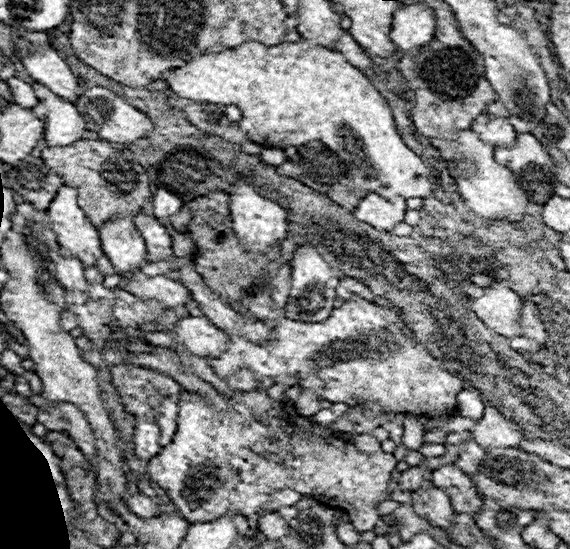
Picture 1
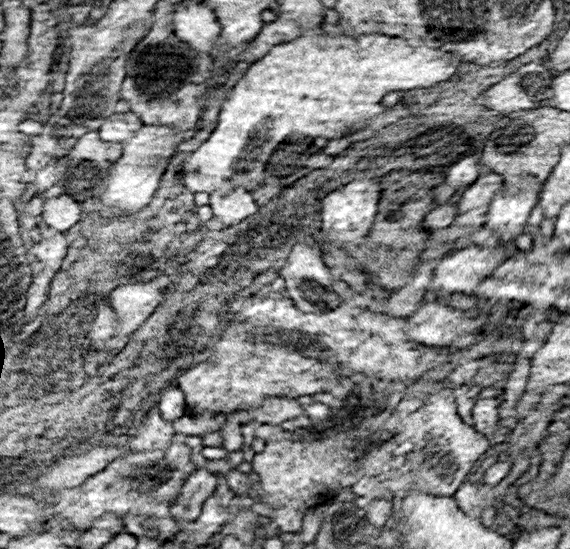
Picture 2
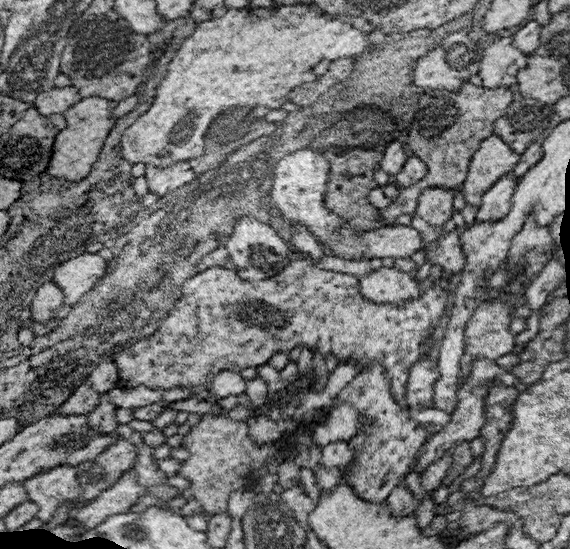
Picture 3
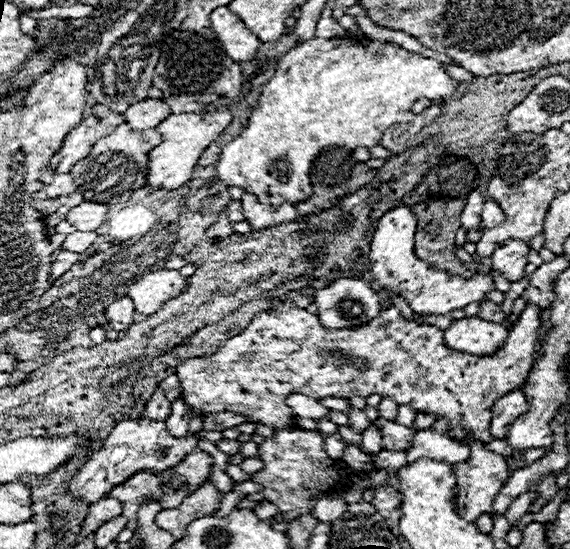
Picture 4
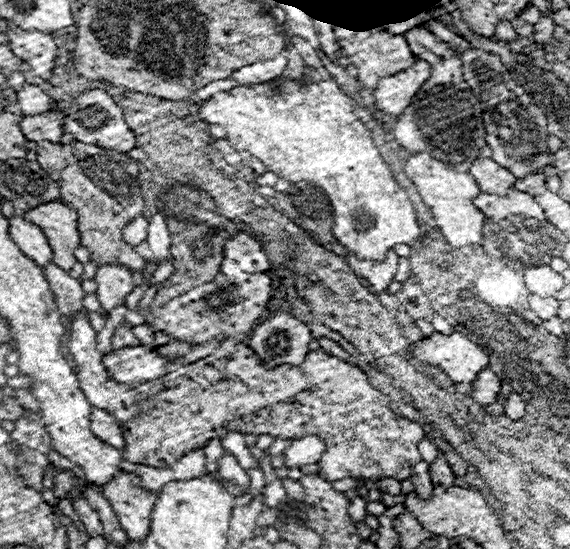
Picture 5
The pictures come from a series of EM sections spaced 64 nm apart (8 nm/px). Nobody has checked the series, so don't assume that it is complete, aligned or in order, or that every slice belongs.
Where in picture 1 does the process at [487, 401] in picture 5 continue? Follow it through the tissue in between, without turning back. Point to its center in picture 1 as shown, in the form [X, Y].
[533, 325]

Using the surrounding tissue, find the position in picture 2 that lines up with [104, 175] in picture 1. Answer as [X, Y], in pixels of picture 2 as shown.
[531, 137]

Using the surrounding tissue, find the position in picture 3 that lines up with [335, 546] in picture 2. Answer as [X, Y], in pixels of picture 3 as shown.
[260, 536]

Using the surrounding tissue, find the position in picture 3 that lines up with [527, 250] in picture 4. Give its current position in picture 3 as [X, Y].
[449, 203]

